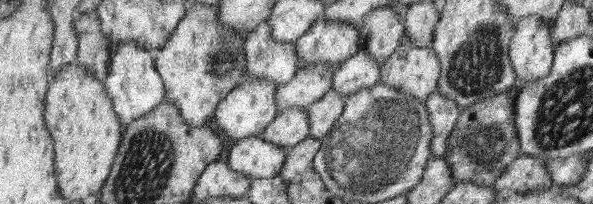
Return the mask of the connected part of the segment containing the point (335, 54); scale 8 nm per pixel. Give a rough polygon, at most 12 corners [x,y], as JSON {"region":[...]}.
{"region":[[319,18],[296,41],[305,64],[337,66],[361,49],[360,26]]}

